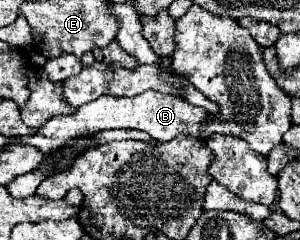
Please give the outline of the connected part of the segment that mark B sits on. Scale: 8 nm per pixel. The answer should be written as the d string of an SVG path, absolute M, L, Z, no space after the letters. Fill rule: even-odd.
M144 91L142 95L124 97L124 99L102 95L96 101L78 107L78 111L74 115L52 117L42 129L38 129L36 135L18 137L16 141L28 143L44 153L50 153L50 151L56 151L58 147L62 147L64 143L68 143L70 139L94 135L104 129L138 129L138 131L146 131L150 137L164 143L164 141L172 141L178 135L200 137L200 127L206 121L206 115L208 113L202 107L194 107L194 105L186 103L184 99L180 99L178 95L164 95L158 91Z

